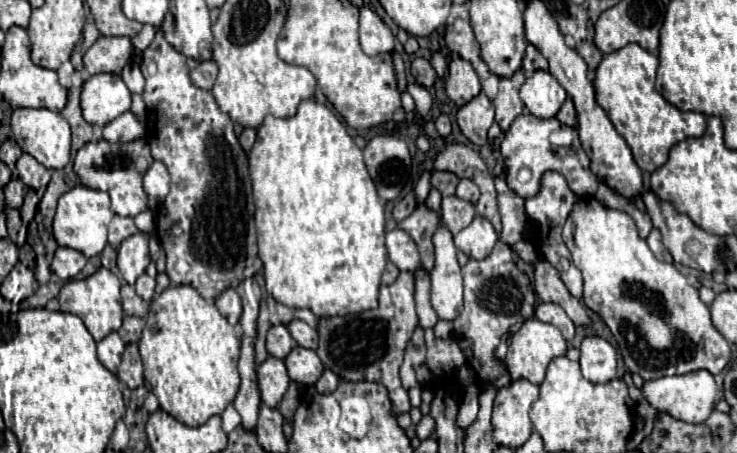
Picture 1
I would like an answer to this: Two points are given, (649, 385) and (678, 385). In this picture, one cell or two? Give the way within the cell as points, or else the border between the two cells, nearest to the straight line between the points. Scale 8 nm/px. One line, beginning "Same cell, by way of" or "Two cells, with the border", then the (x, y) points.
Same cell, by way of (663, 385)

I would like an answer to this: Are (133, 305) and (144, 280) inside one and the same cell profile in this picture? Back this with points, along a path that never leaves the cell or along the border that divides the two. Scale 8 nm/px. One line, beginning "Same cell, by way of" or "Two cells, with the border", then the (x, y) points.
Two cells, with the border (133, 286), (136, 289), (136, 292), (149, 303)

